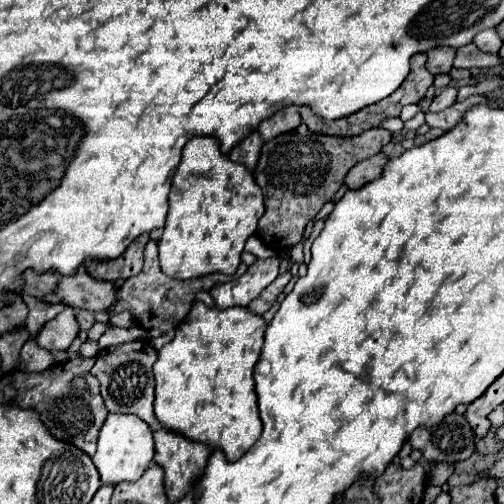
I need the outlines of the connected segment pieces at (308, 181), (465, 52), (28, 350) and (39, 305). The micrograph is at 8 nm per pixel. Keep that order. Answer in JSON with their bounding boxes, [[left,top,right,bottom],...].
[[253,124,391,252],[455,42,503,68],[21,340,53,372],[23,296,65,334]]

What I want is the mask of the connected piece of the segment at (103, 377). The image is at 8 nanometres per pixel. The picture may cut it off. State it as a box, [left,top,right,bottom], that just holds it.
[93,340,161,430]

